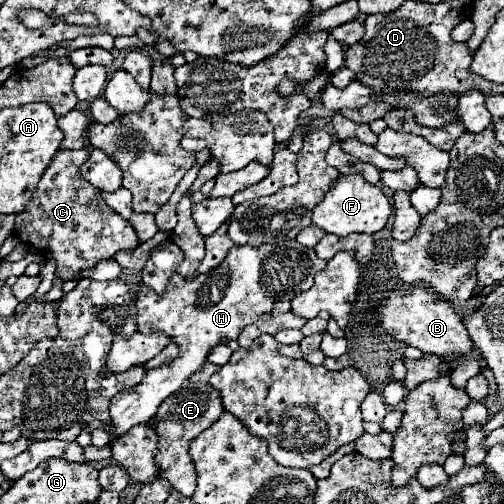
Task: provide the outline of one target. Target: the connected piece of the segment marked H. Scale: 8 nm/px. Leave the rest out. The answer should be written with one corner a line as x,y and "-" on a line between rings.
284,241
276,245
262,245
258,249
244,245
232,247
228,257
212,271
198,275
194,281
186,281
174,273
168,281
164,295
156,295
150,287
140,285
136,293
138,331
162,331
172,337
180,347
176,361
158,369
146,371
144,379
130,391
122,391
112,397
110,417
114,431
112,439
128,433
134,425
150,421
156,415
160,403
208,361
208,353
220,345
238,339
246,325
260,319
268,319
270,311
280,297
294,299
298,293
308,291
314,283
314,275
326,267
326,261
316,255
314,249
300,245
298,241

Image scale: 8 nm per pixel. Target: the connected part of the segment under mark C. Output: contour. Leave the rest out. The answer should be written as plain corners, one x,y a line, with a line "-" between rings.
88,149
58,151
46,169
34,199
16,215
14,237
28,247
34,247
44,257
54,259
56,277
62,281
78,279
84,269
94,267
102,259
110,259
120,249
136,249
140,245
134,227
116,211
104,205
98,189
80,175
80,167
88,161

